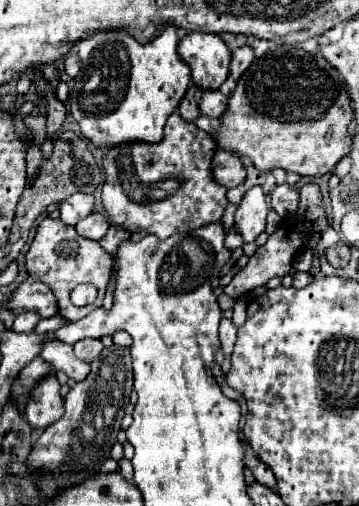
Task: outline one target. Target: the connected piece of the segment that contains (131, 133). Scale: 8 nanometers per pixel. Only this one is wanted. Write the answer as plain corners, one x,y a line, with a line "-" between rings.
169,25
151,43
141,45
131,35
119,31
99,31
89,39
77,43
81,57
81,71
75,77
73,91
69,95
71,115
79,123
81,135
95,147
115,147
121,143
159,143
163,139
163,127
171,113
177,111
177,103
185,97
191,81
191,69
177,55
177,27

